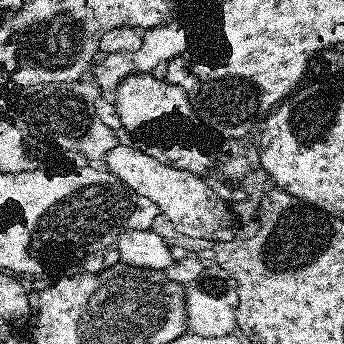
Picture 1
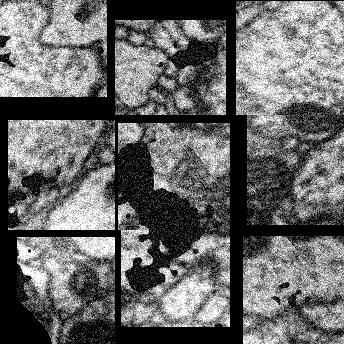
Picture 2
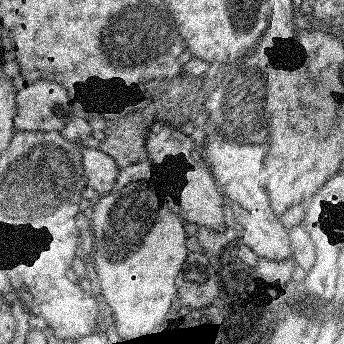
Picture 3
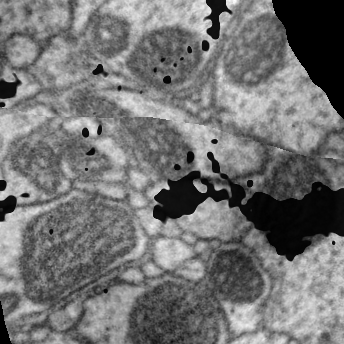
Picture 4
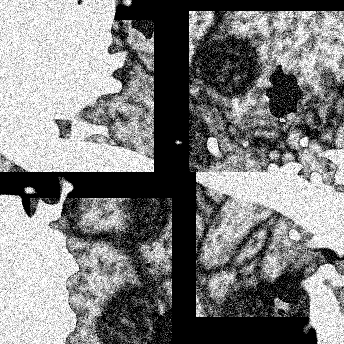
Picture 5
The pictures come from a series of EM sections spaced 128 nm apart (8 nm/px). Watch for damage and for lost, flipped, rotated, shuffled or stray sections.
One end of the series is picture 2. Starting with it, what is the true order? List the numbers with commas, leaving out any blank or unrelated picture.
2, 5, 3, 1, 4

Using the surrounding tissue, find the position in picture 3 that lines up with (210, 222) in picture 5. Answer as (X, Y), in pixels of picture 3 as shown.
(290, 239)

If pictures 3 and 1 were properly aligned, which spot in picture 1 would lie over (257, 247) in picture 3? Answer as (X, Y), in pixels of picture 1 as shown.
(114, 95)

